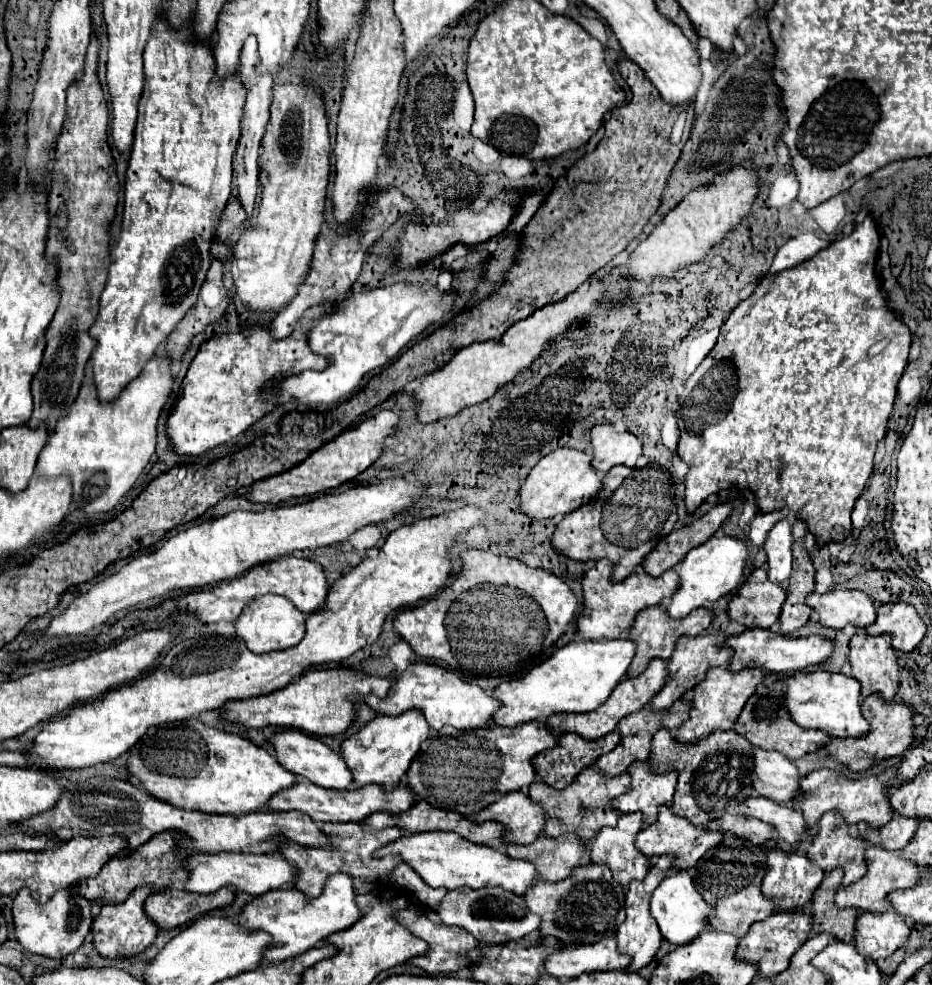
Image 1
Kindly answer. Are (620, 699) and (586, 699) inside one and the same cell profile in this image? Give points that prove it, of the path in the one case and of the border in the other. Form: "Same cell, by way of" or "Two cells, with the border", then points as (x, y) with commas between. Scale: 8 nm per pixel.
Two cells, with the border (545, 722), (548, 717), (558, 713), (589, 713), (599, 709), (606, 702), (606, 699), (610, 697), (616, 685), (627, 677)

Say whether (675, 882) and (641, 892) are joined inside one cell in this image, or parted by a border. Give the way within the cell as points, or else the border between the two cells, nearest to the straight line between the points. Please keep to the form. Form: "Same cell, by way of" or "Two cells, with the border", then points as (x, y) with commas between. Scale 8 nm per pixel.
Two cells, with the border (664, 941), (657, 921), (651, 912), (651, 898), (656, 887), (660, 885), (662, 879), (667, 877), (667, 874), (671, 871)

